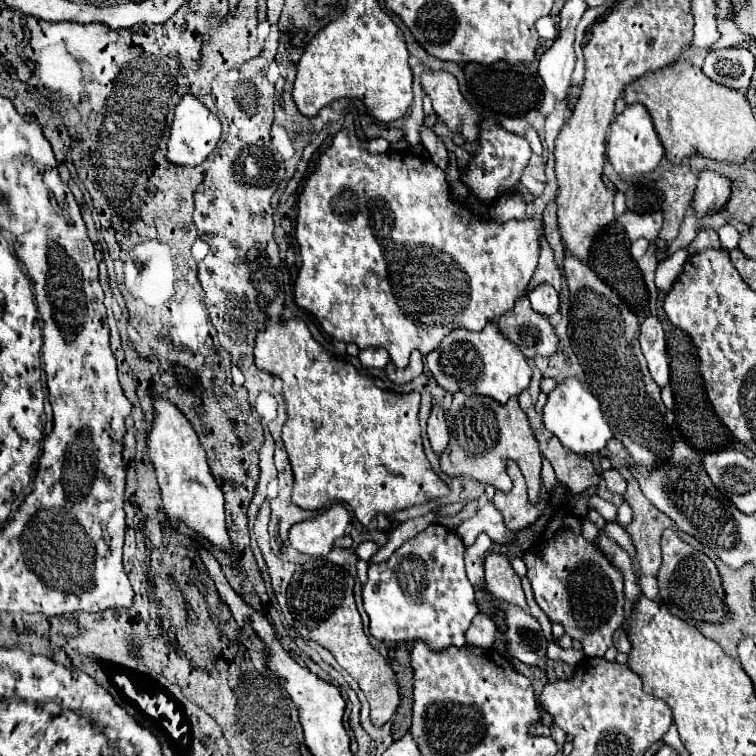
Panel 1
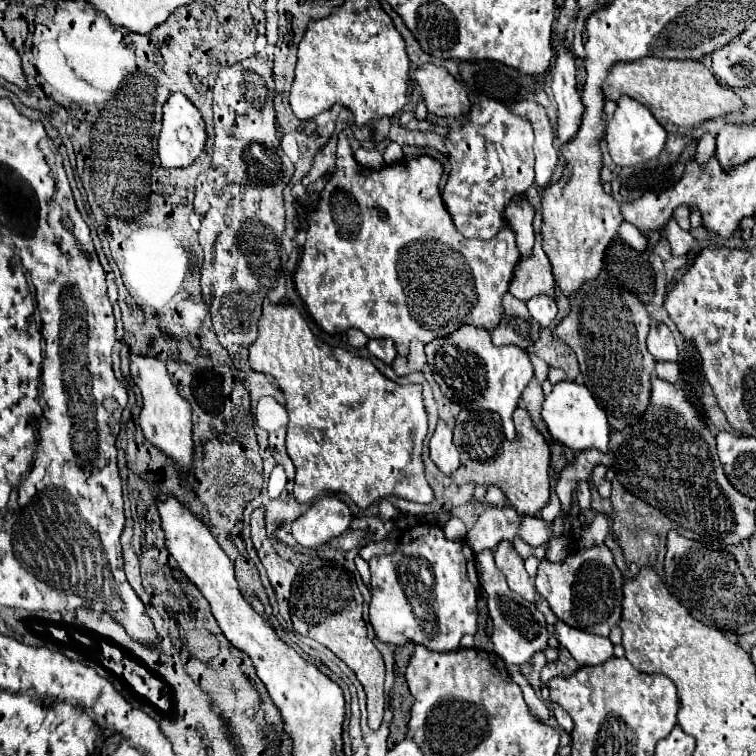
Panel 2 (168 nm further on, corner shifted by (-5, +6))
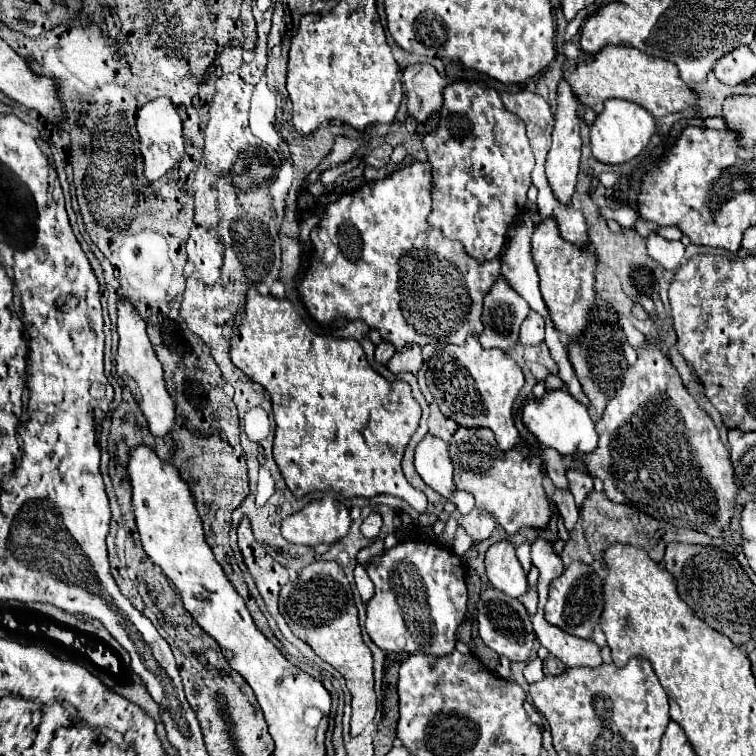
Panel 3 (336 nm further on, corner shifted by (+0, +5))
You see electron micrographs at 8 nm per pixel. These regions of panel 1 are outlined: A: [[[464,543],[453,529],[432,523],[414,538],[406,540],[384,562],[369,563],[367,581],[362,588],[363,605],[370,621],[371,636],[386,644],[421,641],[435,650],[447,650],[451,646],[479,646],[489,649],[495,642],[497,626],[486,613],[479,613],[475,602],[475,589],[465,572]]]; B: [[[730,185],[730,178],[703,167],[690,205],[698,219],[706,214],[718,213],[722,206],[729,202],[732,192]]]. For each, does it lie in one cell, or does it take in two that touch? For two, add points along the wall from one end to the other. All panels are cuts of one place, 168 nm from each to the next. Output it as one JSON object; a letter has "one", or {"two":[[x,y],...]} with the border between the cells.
{"A":{"two":[[479,613],[471,620],[470,625],[465,631],[464,637],[467,644]]},"B":"one"}

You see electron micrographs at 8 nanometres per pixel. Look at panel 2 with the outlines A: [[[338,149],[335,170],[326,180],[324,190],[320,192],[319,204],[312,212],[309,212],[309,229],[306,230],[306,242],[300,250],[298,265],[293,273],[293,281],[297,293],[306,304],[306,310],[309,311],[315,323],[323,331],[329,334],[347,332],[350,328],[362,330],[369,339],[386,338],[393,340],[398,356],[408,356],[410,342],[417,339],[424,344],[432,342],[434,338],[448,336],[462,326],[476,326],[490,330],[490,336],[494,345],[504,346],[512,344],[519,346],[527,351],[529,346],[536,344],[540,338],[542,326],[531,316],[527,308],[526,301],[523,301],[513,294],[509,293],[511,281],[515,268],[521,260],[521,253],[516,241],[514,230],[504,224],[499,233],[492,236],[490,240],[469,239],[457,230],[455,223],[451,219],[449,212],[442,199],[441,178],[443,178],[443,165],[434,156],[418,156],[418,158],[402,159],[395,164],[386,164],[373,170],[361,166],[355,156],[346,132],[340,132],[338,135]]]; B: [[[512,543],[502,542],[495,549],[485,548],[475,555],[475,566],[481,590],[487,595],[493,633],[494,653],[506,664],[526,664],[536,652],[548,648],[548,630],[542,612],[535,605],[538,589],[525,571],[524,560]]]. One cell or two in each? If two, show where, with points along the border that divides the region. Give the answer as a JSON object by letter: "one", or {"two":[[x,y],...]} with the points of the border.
{"A":{"two":[[508,293],[502,298],[503,312],[500,320],[490,331]]},"B":{"two":[[494,549],[493,561],[504,576],[507,585],[526,600],[534,603]]}}

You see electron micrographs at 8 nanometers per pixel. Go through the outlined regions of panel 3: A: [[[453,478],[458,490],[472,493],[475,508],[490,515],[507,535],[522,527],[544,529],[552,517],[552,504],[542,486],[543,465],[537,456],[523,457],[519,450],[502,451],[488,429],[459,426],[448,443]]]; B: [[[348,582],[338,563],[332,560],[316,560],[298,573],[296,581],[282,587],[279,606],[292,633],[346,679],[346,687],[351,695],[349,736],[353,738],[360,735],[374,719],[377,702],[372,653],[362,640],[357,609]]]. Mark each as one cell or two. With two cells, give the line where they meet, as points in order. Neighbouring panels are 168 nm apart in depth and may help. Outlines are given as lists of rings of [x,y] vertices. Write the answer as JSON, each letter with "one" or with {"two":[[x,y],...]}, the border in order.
{"A":"one","B":"one"}

